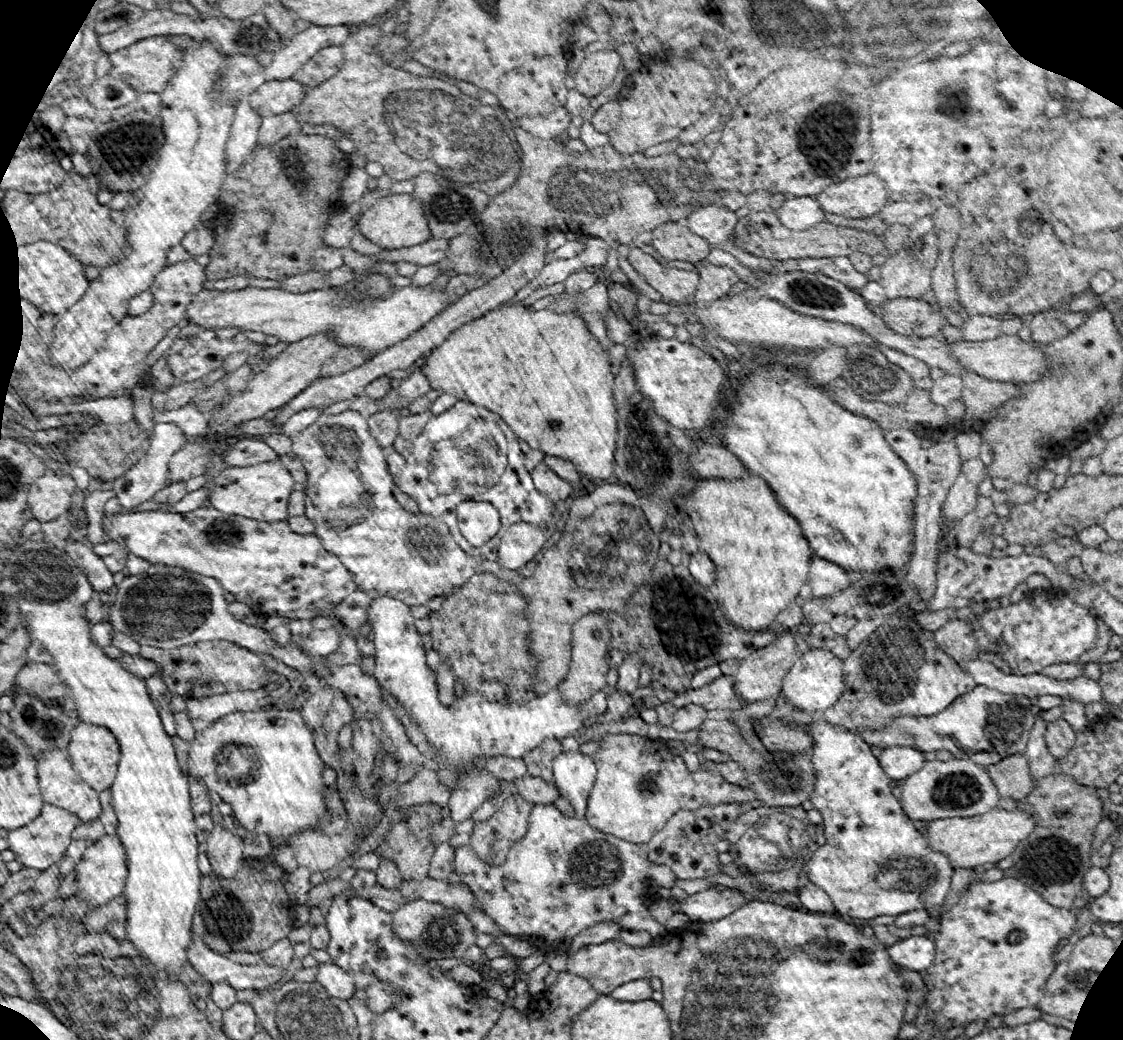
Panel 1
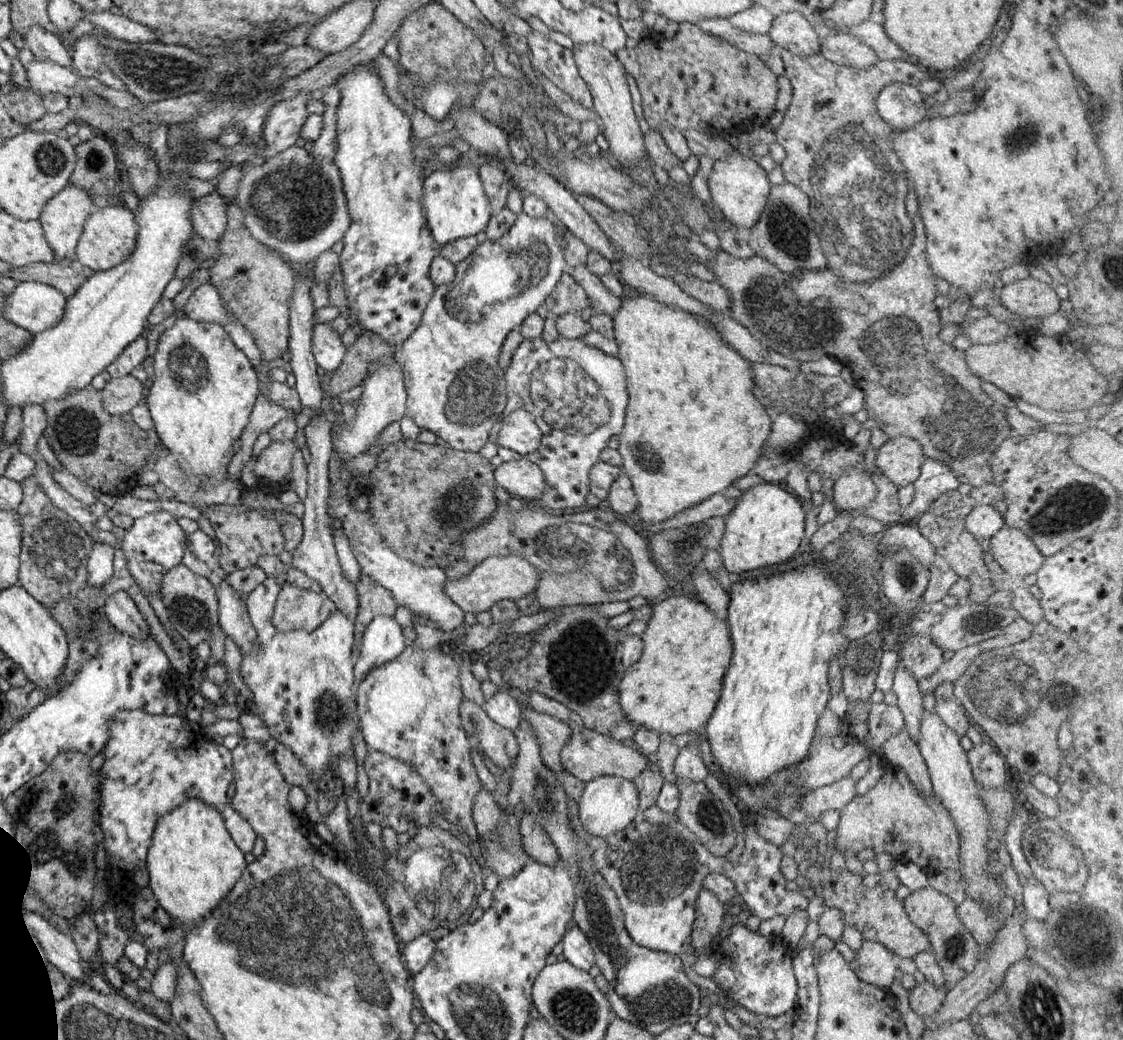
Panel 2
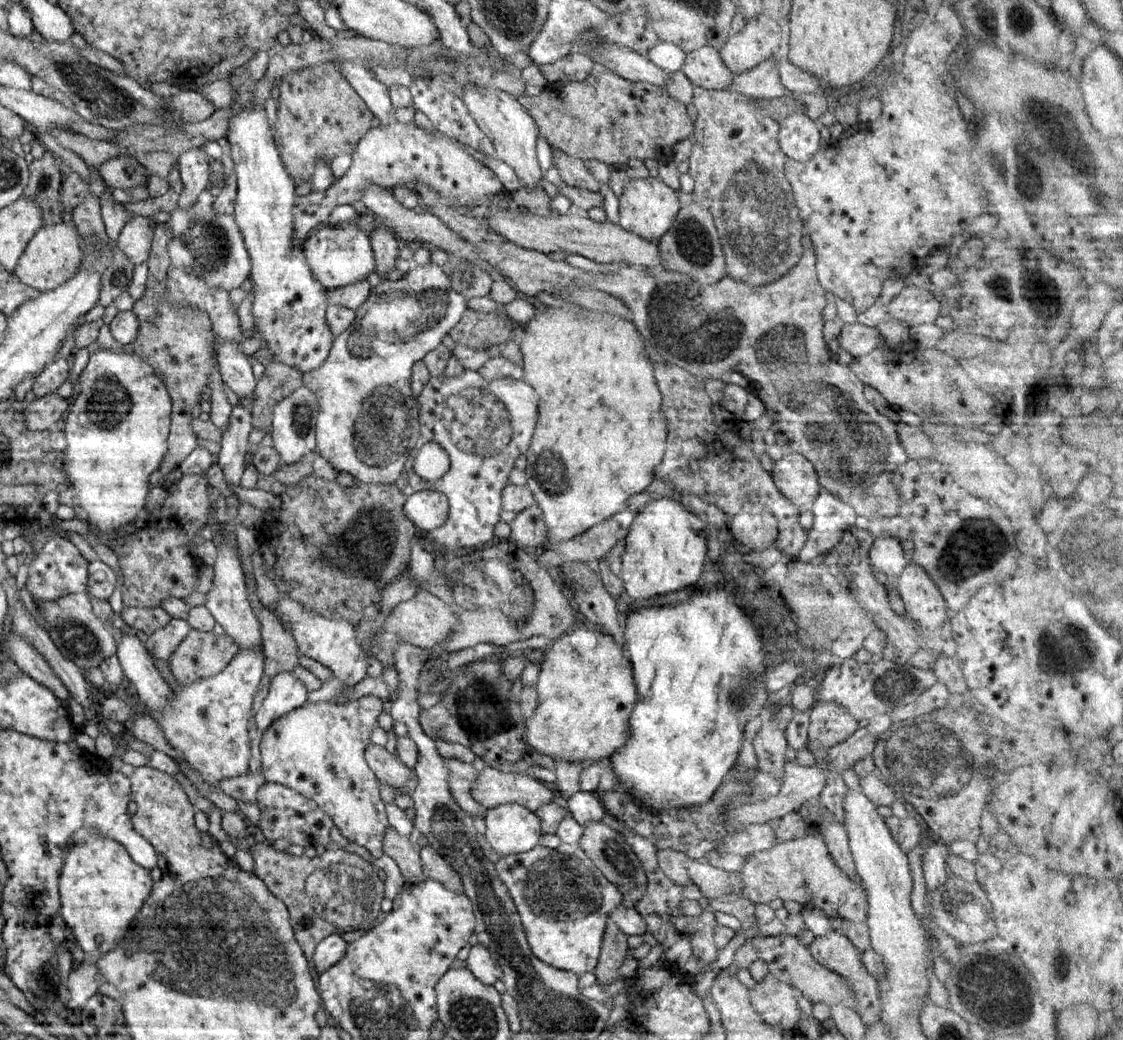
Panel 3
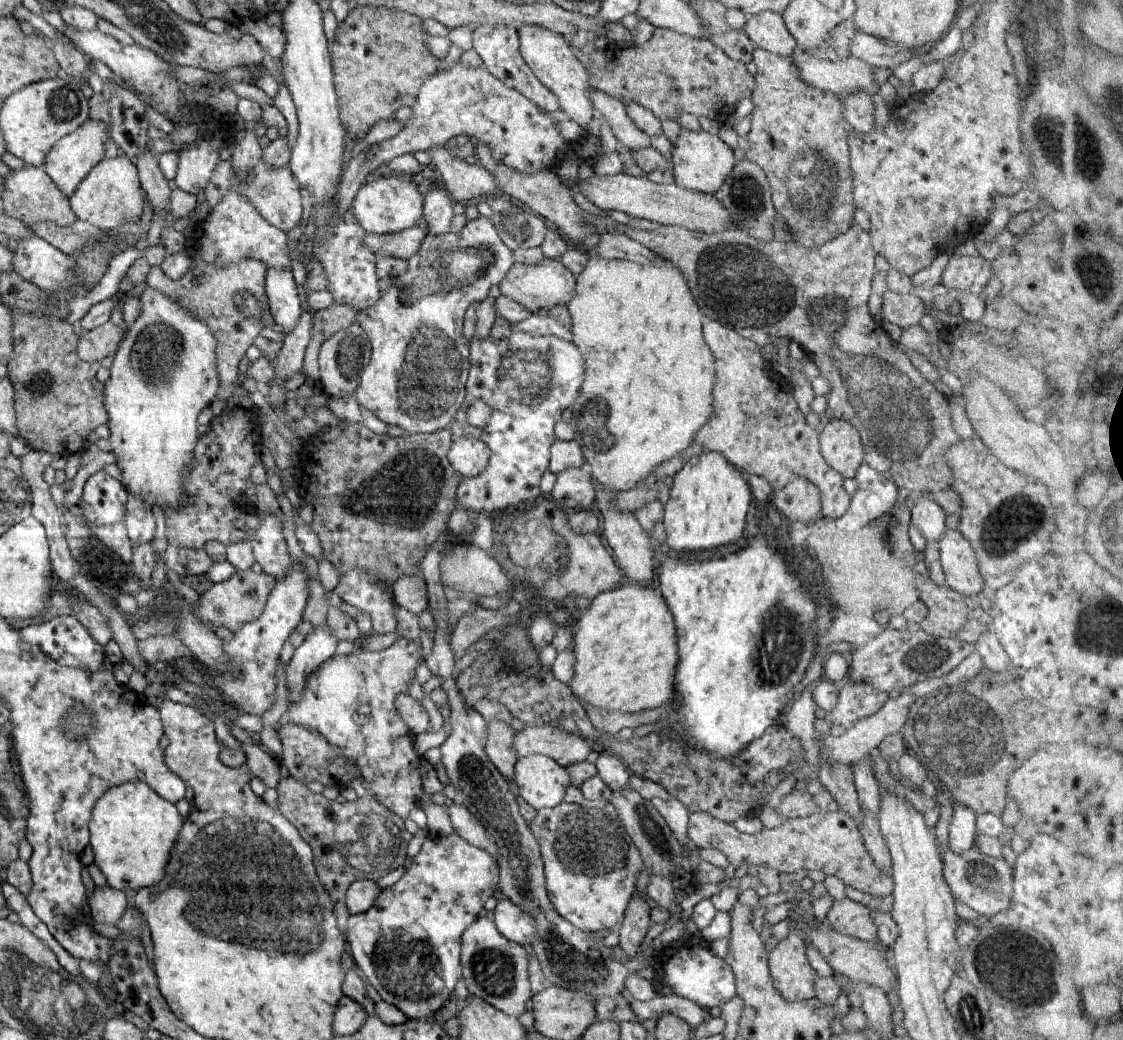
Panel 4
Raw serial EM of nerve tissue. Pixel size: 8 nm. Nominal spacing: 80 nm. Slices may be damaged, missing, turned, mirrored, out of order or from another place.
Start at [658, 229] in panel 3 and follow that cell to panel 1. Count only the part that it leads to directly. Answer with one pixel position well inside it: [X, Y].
[395, 222]

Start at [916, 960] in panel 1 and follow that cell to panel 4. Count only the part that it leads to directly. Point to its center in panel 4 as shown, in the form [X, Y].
[350, 1017]

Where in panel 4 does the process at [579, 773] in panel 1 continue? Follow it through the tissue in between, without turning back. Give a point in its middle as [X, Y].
[321, 645]

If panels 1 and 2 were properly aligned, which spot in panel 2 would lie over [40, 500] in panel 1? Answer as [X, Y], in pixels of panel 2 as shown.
[343, 21]

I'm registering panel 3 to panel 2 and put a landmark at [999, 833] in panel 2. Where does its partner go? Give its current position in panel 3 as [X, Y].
[916, 890]

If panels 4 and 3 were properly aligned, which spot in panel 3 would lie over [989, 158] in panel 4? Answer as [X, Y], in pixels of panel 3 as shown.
[931, 184]

